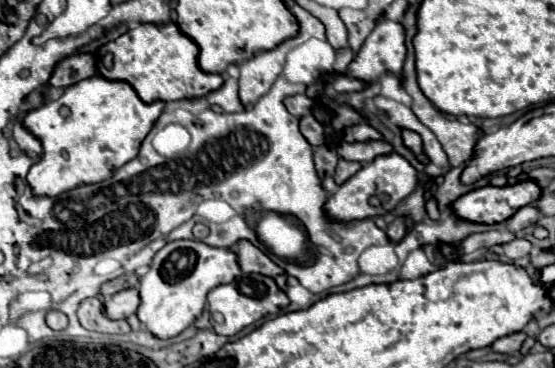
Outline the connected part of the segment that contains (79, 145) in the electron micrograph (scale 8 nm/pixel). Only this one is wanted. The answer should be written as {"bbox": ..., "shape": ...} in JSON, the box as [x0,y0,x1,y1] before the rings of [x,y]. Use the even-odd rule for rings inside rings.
{"bbox":[23,76,165,196],"shape":[[[91,76],[73,86],[67,86],[65,92],[57,100],[45,102],[41,108],[31,110],[23,120],[23,126],[43,146],[43,154],[39,162],[35,162],[27,174],[27,184],[31,188],[31,194],[33,196],[53,196],[53,194],[69,192],[81,184],[95,184],[95,182],[107,180],[117,168],[121,168],[123,164],[127,164],[129,160],[137,156],[141,142],[153,128],[163,108],[165,108],[165,102],[145,104],[139,100],[135,90],[127,82],[111,82],[111,80],[105,80],[103,76]],[[63,106],[69,108],[69,114],[65,118],[61,116]]]}

